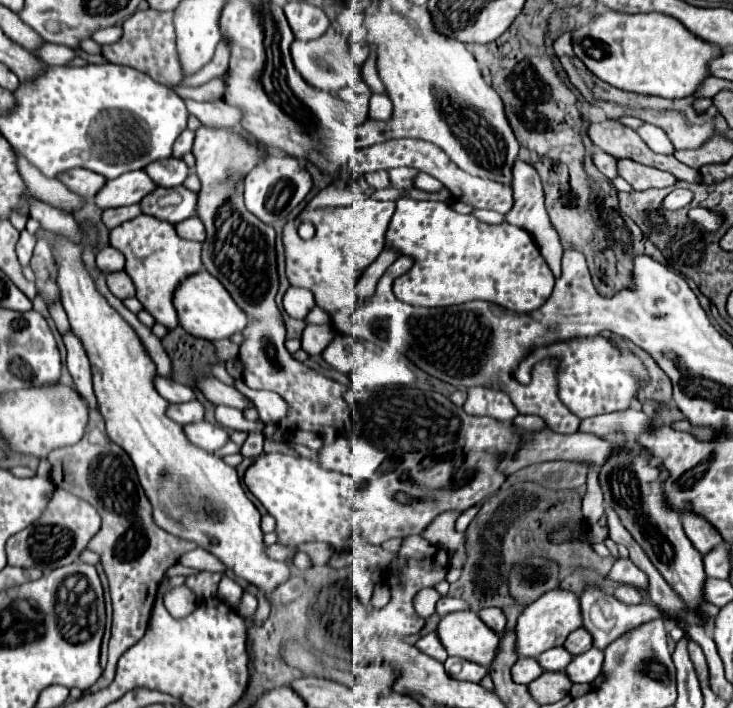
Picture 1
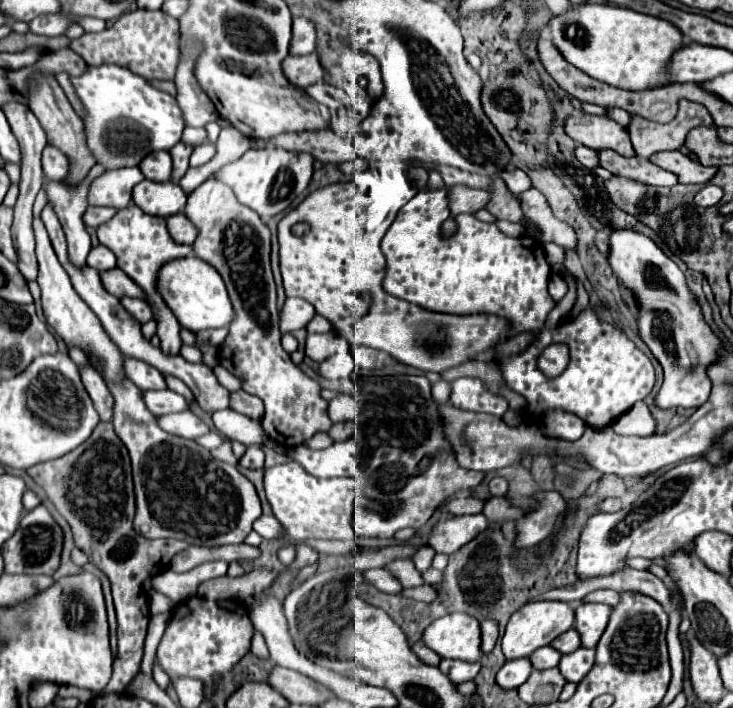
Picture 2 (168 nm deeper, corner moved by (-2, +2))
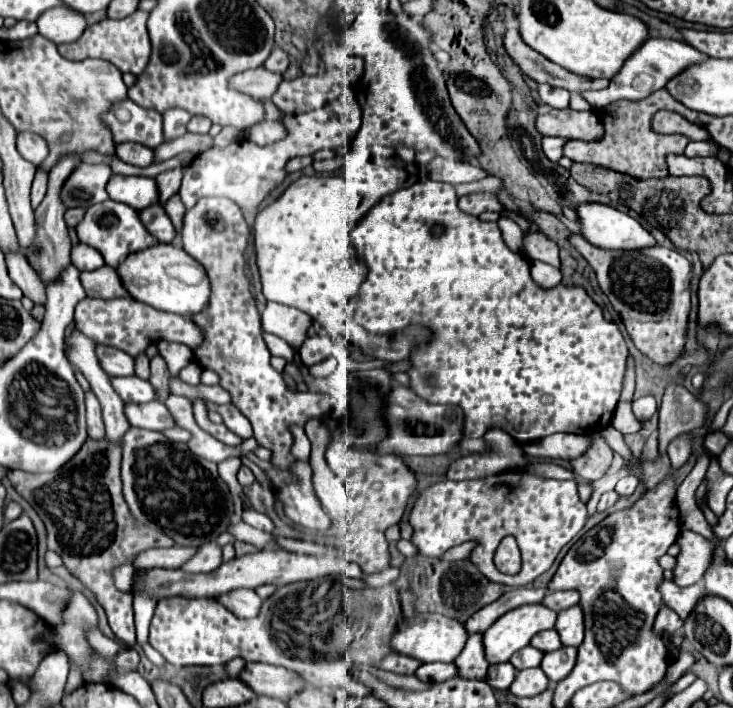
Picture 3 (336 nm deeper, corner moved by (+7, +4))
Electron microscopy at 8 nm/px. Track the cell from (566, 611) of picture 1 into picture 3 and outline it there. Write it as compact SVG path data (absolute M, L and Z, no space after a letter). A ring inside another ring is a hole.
M522 605L504 613L494 625L484 631L484 651L490 663L504 663L516 651L524 649L530 639L556 625L558 613L538 605Z

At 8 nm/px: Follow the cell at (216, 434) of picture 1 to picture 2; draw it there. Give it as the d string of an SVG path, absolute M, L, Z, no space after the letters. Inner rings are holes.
M179 411L173 415L161 415L157 417L157 425L177 437L185 437L185 439L197 439L205 433L209 433L207 425L195 417L191 411Z

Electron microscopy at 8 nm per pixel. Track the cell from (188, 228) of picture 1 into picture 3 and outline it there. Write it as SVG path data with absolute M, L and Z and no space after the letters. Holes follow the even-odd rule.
M158 205L156 209L144 209L144 213L140 213L140 217L142 217L144 225L148 225L148 231L158 239L158 243L172 243L176 239L178 233L162 205Z

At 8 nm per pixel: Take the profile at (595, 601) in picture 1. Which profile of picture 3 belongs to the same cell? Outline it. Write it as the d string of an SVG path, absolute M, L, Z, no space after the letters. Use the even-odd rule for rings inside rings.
M580 605L564 609L558 613L556 631L560 633L560 641L564 645L580 647L584 641L584 613Z

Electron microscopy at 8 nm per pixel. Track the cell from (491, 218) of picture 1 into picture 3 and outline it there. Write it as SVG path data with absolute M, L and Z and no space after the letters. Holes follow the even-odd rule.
M500 217L500 219L498 219L498 227L500 227L500 233L502 233L506 245L508 245L512 251L522 251L524 233L520 233L520 227L518 227L514 221L508 221L506 217Z

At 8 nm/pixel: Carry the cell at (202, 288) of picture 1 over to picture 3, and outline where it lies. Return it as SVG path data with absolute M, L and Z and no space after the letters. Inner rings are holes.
M158 243L154 247L138 251L132 257L124 259L124 265L120 265L118 275L124 287L128 289L128 293L136 301L142 301L158 311L168 311L168 313L190 317L204 311L210 303L212 289L210 289L206 269L178 245ZM134 279L144 279L144 285L136 285Z

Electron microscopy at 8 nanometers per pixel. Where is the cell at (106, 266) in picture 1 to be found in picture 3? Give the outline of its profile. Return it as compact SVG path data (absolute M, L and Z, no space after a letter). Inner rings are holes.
M78 243L72 247L72 263L80 267L80 271L94 271L104 265L104 257L94 247Z

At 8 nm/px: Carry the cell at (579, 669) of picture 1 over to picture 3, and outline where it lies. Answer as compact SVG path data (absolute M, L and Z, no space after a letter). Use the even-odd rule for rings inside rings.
M562 647L558 651L546 653L544 661L542 661L544 665L540 665L540 667L544 669L544 673L548 675L550 681L558 683L564 677L568 677L568 673L574 669L576 655L578 655L578 649L574 649L574 647Z

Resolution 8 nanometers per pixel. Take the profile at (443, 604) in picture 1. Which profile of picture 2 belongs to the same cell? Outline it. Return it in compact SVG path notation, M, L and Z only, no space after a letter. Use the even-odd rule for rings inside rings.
M421 585L421 587L403 589L399 595L401 595L401 597L409 597L409 599L417 599L417 601L433 601L435 591L433 591L431 585Z

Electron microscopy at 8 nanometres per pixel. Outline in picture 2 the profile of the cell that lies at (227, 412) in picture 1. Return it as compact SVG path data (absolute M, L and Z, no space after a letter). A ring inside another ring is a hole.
M225 409L225 413L213 413L213 423L221 435L243 445L263 445L267 439L259 421L233 413L231 409Z

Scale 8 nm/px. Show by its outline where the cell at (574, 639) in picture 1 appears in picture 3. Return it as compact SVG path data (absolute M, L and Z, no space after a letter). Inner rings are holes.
M548 629L548 631L544 631L544 633L538 633L538 635L530 641L530 645L536 647L536 649L540 649L540 651L544 651L544 653L548 653L548 651L560 649L560 647L562 647L562 641L560 641L556 629Z

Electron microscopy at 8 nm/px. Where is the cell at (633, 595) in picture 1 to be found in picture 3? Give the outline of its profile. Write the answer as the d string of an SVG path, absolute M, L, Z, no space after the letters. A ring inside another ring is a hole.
M554 591L548 597L544 597L544 605L552 607L554 611L562 611L566 607L572 607L580 601L580 595L576 591Z

